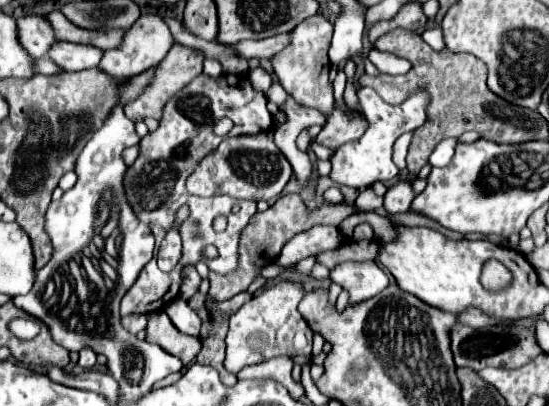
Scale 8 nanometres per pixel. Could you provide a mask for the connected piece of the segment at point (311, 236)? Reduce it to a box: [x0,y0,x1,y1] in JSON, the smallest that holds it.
[277,225,343,265]

